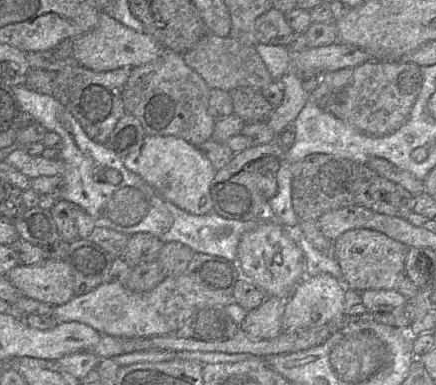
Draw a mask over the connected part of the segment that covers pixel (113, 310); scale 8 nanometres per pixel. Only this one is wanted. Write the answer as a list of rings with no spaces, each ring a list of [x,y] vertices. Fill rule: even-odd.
[[[184,273],[166,276],[154,289],[142,293],[132,292],[121,283],[104,283],[86,294],[74,295],[65,304],[54,306],[53,318],[58,323],[83,323],[101,336],[145,338],[177,331],[198,309],[207,306],[225,308],[233,302],[232,295],[210,291]]]

